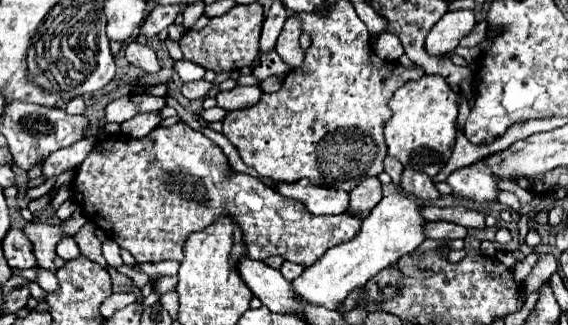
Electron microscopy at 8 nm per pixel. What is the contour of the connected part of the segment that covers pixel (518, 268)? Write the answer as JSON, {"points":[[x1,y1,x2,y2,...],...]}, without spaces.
{"points":[[532,252,531,254,527,255,525,259,521,262,518,262,513,270,515,280,517,282,520,282,519,284,522,284,522,282,527,278,527,276,530,274,533,266,536,264,537,260,539,259,540,254,537,252]]}

